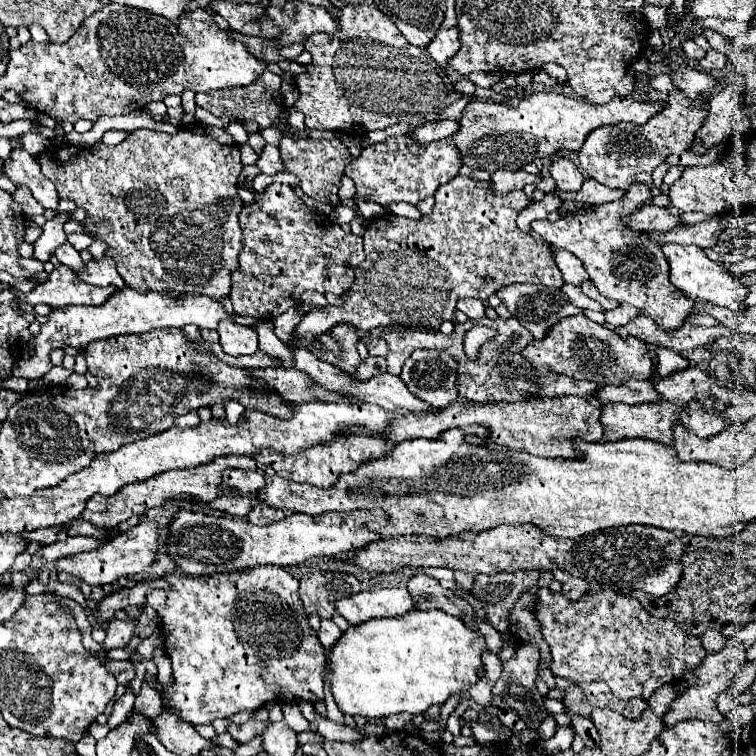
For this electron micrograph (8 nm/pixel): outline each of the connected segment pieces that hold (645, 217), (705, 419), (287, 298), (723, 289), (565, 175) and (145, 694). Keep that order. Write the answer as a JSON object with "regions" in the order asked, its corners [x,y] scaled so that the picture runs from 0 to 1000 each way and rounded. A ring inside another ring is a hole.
{"regions":[[[[849,272],[841,283],[833,283],[831,288],[823,288],[825,299],[831,299],[833,304],[868,304],[868,307],[881,307],[892,299],[899,299],[899,288],[884,283],[881,275],[870,275],[870,272]]],[[[913,532],[899,545],[899,561],[905,561],[926,579],[939,579],[952,574],[963,563],[963,556],[947,542],[931,542],[931,537],[926,537],[923,532]]],[[[357,243],[339,259],[336,270],[323,270],[317,280],[317,302],[323,310],[320,333],[315,339],[317,352],[307,360],[307,389],[304,397],[310,402],[312,415],[360,423],[368,415],[378,413],[384,405],[397,402],[397,392],[405,384],[418,386],[439,386],[458,389],[468,370],[468,354],[481,347],[479,312],[468,312],[466,307],[455,307],[447,296],[434,291],[421,291],[418,283],[405,275],[405,270],[384,251],[378,243]]],[[[876,323],[878,339],[886,349],[886,373],[910,394],[929,394],[950,405],[960,405],[974,413],[984,413],[987,402],[984,394],[989,384],[976,376],[960,357],[955,357],[947,347],[942,347],[929,328],[923,325],[902,325],[902,323]]],[[[738,209],[728,220],[728,230],[735,238],[735,249],[743,254],[765,254],[770,249],[772,233],[762,214],[751,209]]],[[[189,901],[187,913],[180,921],[177,940],[202,950],[216,942],[216,927],[205,906]]]]}

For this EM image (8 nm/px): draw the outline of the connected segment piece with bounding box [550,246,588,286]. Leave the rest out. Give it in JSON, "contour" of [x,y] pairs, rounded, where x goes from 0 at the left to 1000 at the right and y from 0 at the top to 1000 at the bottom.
{"contour":[[[728,325],[728,331],[730,331],[730,341],[733,341],[735,352],[738,352],[741,360],[743,360],[746,373],[754,373],[754,376],[767,378],[767,373],[778,370],[778,362],[775,362],[770,347],[767,347],[759,336],[751,336],[749,331],[741,331],[738,325],[735,325],[735,328]]]}

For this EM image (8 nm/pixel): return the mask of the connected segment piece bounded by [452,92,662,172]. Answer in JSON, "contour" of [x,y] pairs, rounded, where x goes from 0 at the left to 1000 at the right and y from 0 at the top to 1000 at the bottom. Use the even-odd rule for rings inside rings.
{"contour":[[[709,122],[698,124],[698,130],[688,132],[685,140],[669,140],[656,135],[638,135],[638,132],[622,132],[622,138],[614,143],[608,153],[608,172],[598,180],[603,188],[603,196],[608,198],[608,206],[614,209],[614,220],[622,220],[627,225],[690,225],[696,217],[706,214],[709,209],[730,209],[733,204],[741,204],[743,198],[762,201],[767,198],[770,188],[775,185],[778,175],[802,164],[817,164],[817,161],[841,161],[852,164],[857,161],[876,140],[865,135],[847,135],[839,130],[810,130],[804,138],[778,138],[770,130],[754,130],[746,124],[733,122]]]}

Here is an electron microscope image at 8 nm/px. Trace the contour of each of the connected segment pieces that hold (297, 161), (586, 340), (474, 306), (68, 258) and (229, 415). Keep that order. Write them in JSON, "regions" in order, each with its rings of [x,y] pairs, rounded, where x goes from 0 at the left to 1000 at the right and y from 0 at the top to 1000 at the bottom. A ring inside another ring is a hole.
{"regions":[[[[376,180],[370,185],[368,196],[370,196],[370,204],[373,204],[376,222],[397,238],[397,249],[402,251],[402,257],[407,262],[437,270],[437,272],[450,270],[447,246],[450,246],[458,217],[466,212],[463,198],[450,185],[413,185],[413,183],[386,185],[386,183]]],[[[757,418],[743,421],[725,437],[720,450],[704,450],[693,463],[690,471],[709,484],[717,492],[738,492],[746,497],[754,497],[759,503],[783,503],[791,508],[825,508],[836,500],[852,503],[862,495],[862,476],[852,455],[839,447],[823,447],[815,439],[772,421],[772,418]]],[[[611,394],[606,402],[606,410],[611,410],[622,423],[635,423],[640,418],[640,402],[630,394]]],[[[85,323],[85,325],[79,325],[79,328],[74,328],[74,341],[77,341],[77,347],[82,347],[82,349],[87,349],[90,354],[95,354],[95,357],[108,357],[111,354],[111,347],[108,347],[108,341],[106,341],[106,336],[103,336],[103,331],[98,328],[98,325],[93,325],[93,323]]],[[[310,526],[296,529],[296,540],[299,540],[299,556],[315,556],[317,548],[323,545],[323,537]]]]}

